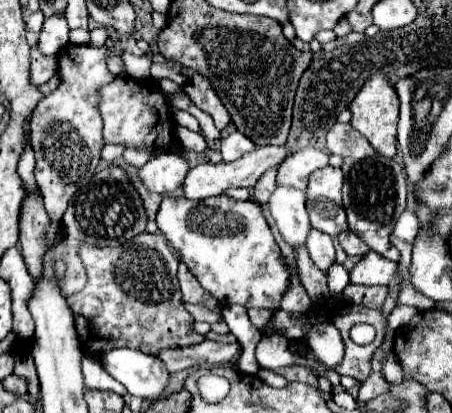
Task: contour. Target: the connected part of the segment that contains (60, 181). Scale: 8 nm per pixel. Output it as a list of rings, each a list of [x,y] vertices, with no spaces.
[[[66,45],[64,51],[60,51],[60,55],[58,55],[58,73],[62,77],[62,83],[52,95],[44,97],[34,109],[32,133],[30,133],[32,147],[36,153],[34,175],[36,175],[36,183],[44,197],[44,207],[52,221],[62,219],[70,197],[76,193],[78,187],[82,187],[84,183],[88,183],[88,179],[92,179],[92,175],[96,173],[96,167],[100,163],[100,151],[106,145],[106,141],[102,137],[102,119],[100,119],[100,109],[98,109],[102,97],[100,97],[98,89],[102,85],[112,83],[114,75],[108,71],[104,53],[106,53],[104,47],[94,49],[88,45]]]

